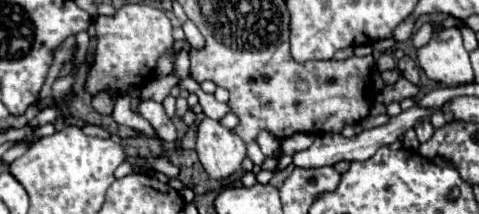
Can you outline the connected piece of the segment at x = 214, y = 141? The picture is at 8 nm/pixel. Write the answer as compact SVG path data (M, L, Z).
M204 117L198 123L196 153L212 179L224 179L240 169L240 163L246 157L246 145L232 129Z

